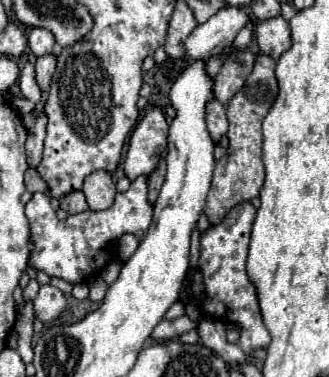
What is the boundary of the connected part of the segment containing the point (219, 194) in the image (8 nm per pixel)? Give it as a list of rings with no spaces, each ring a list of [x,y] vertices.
[[[258,56],[252,74],[246,78],[242,92],[238,92],[226,106],[228,118],[228,154],[216,162],[212,186],[206,200],[206,216],[212,224],[220,222],[228,208],[226,204],[240,204],[258,196],[262,182],[264,182],[264,164],[262,164],[262,120],[270,110],[276,94],[278,84],[274,76],[276,62],[270,56]]]

